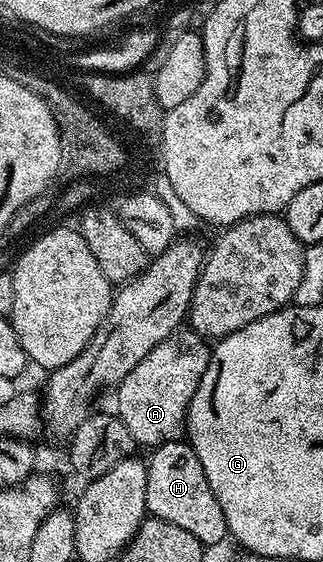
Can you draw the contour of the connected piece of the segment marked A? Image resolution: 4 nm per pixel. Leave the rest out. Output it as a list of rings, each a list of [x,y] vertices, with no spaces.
[[[191,331],[171,333],[115,390],[119,419],[126,423],[133,442],[137,446],[155,447],[166,441],[179,441],[185,436],[190,399],[202,383],[202,375],[208,366],[210,345],[203,337]]]

